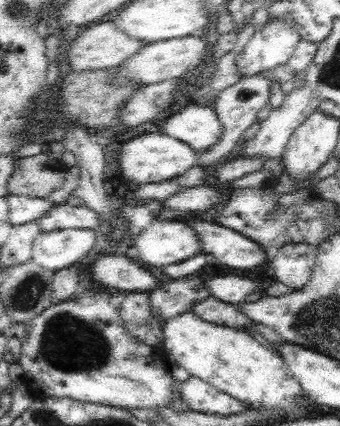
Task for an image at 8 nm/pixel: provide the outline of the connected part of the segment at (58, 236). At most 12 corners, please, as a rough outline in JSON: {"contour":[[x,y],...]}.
{"contour":[[40,233],[32,259],[52,271],[79,263],[99,233]]}

